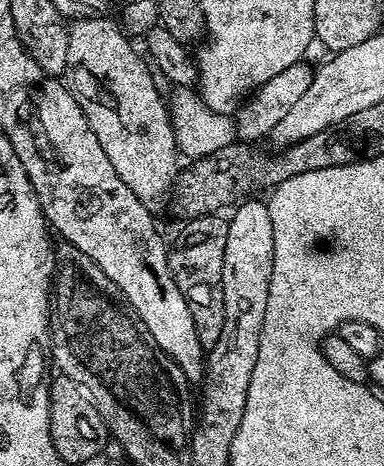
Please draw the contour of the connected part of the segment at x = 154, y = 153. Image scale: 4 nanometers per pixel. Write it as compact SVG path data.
M110 17L75 19L69 24L69 29L64 82L72 97L76 97L76 105L80 105L84 117L88 117L88 125L92 125L92 133L96 133L100 149L104 149L108 161L112 161L112 169L120 173L120 181L124 181L124 185L128 185L142 203L154 205L157 199L165 200L178 177L180 152L170 123L167 100L154 84L155 72L150 67L151 72L146 68L147 60L138 56L137 49L126 40L125 33Z

